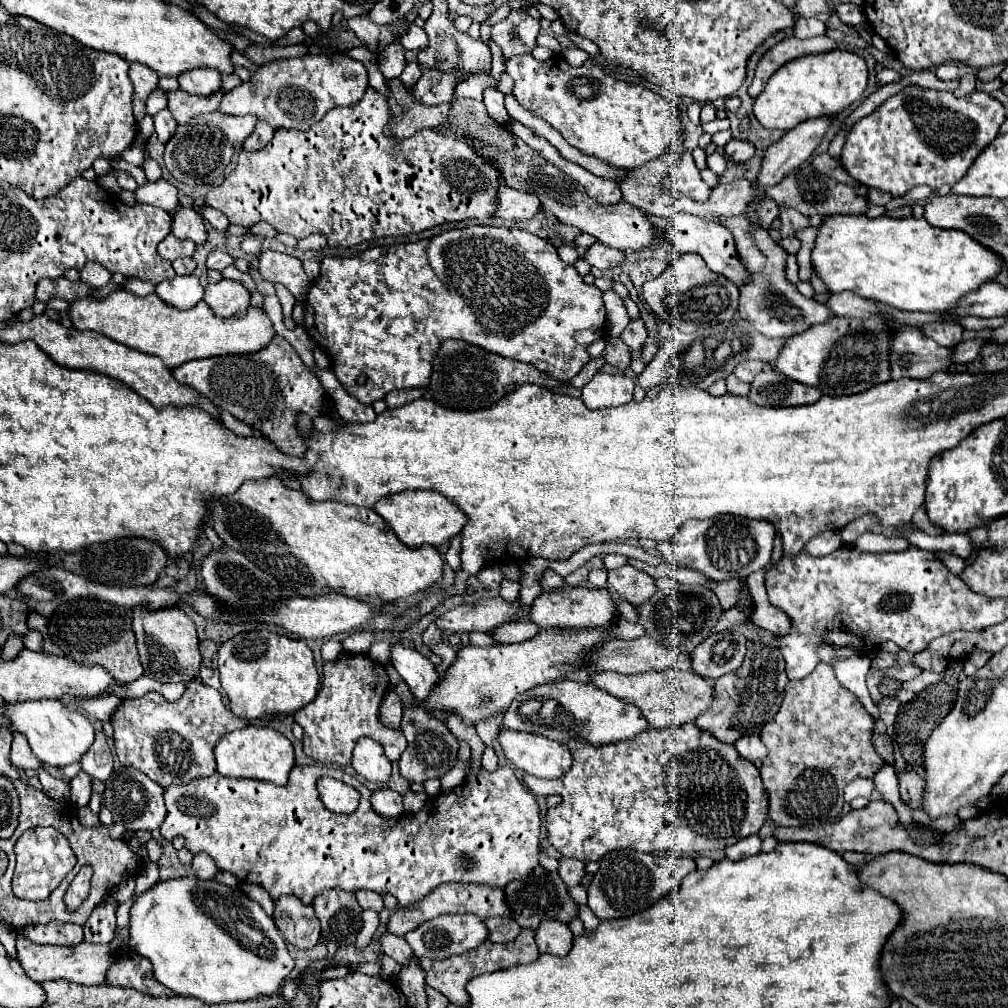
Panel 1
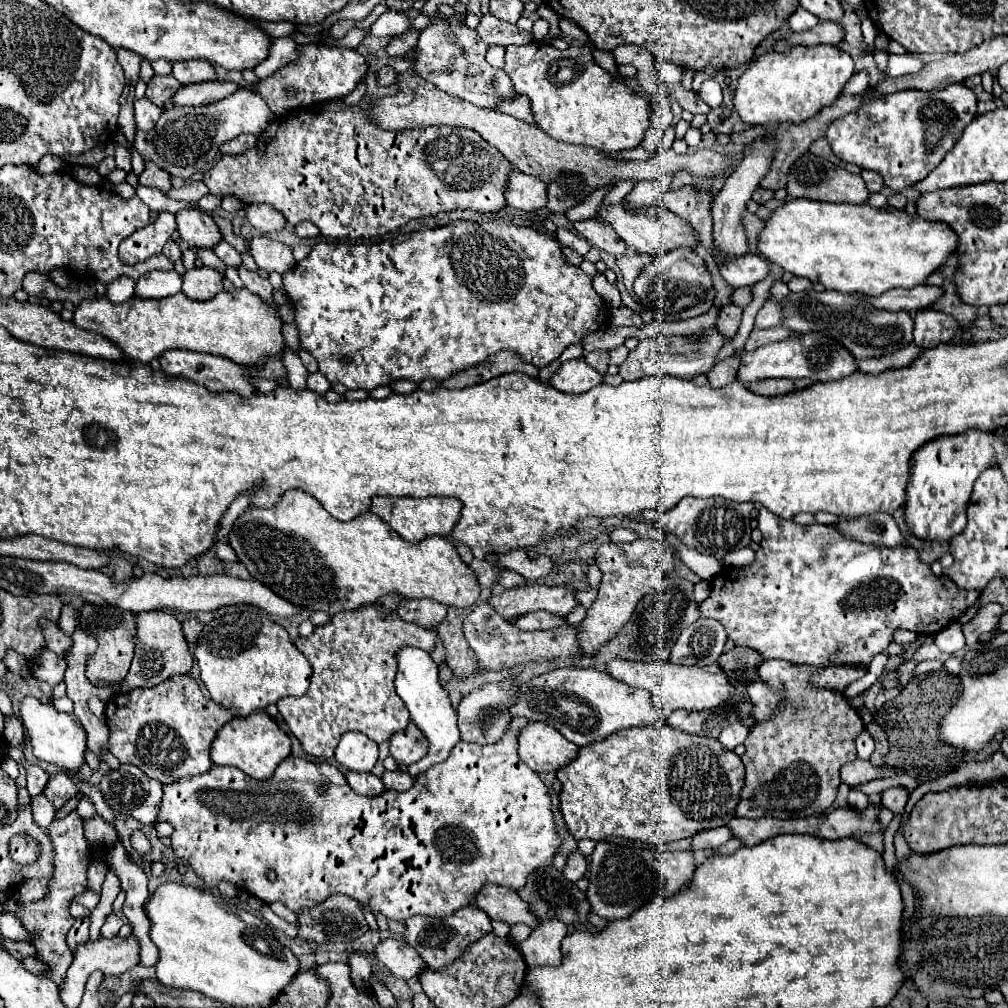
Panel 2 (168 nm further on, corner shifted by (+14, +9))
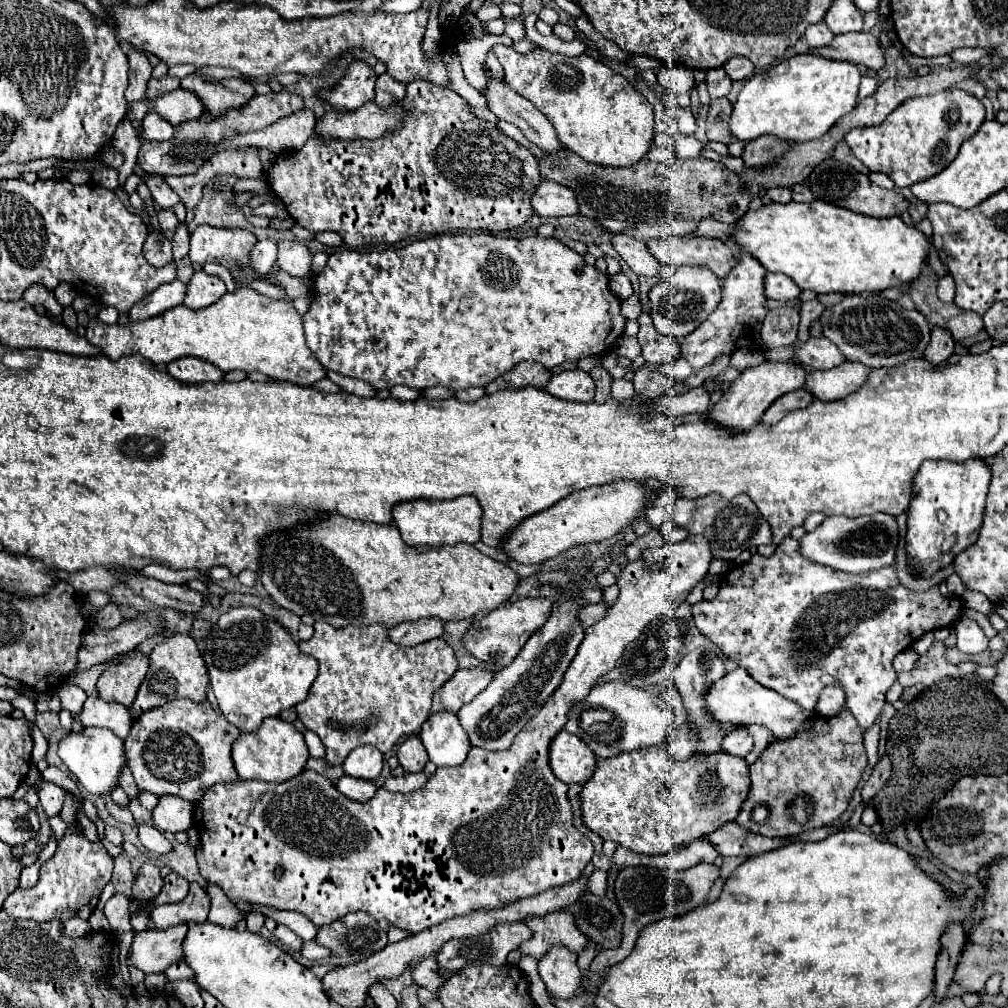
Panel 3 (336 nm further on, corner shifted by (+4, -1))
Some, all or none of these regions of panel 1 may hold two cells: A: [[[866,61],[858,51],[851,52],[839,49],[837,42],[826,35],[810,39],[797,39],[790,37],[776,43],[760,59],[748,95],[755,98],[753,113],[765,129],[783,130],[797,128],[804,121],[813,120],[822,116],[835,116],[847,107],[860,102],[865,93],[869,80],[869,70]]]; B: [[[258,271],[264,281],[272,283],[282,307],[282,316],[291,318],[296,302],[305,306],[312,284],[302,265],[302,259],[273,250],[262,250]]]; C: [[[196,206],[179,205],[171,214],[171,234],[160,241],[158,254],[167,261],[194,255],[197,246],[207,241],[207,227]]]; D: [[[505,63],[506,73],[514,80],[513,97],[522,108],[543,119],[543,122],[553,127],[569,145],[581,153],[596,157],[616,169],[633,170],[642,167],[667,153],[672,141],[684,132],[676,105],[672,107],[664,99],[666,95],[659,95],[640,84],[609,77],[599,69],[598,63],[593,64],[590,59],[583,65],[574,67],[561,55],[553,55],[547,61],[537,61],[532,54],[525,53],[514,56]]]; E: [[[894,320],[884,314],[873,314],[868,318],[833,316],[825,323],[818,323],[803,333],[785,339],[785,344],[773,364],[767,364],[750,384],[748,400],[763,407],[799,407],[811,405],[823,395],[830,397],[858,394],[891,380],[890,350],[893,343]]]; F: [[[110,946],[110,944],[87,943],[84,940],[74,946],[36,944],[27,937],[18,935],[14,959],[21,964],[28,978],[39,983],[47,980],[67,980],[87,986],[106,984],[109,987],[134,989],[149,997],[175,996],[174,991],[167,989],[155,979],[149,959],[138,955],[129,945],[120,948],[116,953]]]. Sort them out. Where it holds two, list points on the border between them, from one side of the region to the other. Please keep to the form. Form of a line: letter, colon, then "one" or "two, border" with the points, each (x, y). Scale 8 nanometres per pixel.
A: two, border (837, 48), (824, 52), (804, 54), (784, 63), (767, 79), (755, 98)
B: two, border (274, 285), (279, 282), (297, 301)
C: two, border (170, 234), (179, 238), (189, 239), (197, 245)
D: one
E: two, border (772, 366), (785, 376), (813, 386), (823, 394)
F: two, border (115, 953), (113, 960), (107, 968), (105, 983)

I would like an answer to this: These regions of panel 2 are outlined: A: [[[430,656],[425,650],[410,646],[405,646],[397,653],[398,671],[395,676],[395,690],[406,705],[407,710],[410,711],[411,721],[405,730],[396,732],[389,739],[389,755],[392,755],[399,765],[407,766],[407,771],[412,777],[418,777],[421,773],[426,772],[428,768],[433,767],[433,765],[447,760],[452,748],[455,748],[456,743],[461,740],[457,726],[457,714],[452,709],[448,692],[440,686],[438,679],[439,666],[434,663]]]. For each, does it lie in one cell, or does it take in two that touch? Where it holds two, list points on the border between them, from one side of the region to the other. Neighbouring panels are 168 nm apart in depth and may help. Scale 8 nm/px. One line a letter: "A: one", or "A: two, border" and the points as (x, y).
A: two, border (410, 721), (422, 732), (427, 742), (427, 749), (417, 761), (410, 763), (407, 767)

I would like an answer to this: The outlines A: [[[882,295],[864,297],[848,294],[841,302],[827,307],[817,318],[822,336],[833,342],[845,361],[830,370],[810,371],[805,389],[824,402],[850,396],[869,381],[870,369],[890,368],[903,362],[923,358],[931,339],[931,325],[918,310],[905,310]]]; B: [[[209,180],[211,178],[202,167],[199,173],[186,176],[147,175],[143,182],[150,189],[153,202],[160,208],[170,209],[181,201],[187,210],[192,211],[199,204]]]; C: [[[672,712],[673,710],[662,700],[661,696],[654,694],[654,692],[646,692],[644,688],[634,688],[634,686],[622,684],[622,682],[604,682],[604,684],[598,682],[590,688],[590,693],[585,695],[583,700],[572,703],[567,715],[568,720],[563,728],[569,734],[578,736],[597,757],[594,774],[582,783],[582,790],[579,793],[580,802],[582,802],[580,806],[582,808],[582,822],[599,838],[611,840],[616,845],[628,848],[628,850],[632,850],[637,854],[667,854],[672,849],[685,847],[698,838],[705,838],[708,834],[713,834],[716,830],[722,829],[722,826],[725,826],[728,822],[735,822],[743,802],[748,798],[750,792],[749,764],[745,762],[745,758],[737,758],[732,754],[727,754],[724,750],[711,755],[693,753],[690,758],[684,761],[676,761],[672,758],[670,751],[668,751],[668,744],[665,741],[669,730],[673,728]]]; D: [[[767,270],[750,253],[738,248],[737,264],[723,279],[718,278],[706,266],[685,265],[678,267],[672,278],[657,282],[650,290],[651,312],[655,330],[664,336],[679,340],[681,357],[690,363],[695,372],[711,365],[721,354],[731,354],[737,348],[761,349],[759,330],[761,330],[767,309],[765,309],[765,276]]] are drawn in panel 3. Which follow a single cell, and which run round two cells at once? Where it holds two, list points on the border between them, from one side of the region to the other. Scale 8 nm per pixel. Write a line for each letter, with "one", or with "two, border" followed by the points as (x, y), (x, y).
A: two, border (845, 361), (860, 361), (870, 368)
B: two, border (163, 177), (163, 181), (181, 200)
C: two, border (665, 741), (658, 745), (642, 747), (632, 751), (621, 751), (616, 755), (597, 759)
D: two, border (721, 279), (720, 301), (717, 308), (695, 329), (679, 340)

